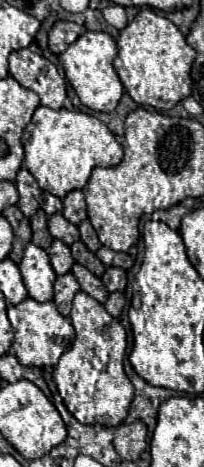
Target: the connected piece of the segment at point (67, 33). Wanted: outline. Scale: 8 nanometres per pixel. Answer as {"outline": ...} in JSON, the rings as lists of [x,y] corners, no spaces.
{"outline":[[[55,22],[49,32],[49,50],[53,54],[63,54],[67,46],[77,40],[81,34],[85,34],[85,26],[79,26],[75,22]]]}

